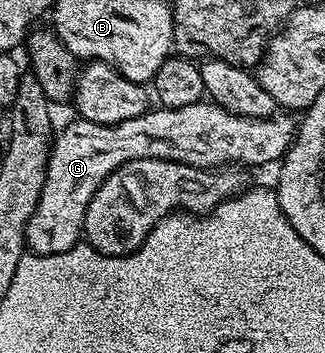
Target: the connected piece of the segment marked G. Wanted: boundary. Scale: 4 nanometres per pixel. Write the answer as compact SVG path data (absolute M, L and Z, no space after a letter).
M203 99L188 107L164 109L154 107L136 119L126 119L119 125L101 125L91 121L74 119L71 125L57 130L50 147L50 158L47 163L43 193L40 195L35 213L26 225L26 244L29 252L52 255L68 251L83 240L86 227L88 203L92 195L106 179L115 173L124 163L136 159L164 159L179 161L197 169L219 170L223 167L251 167L250 165L270 165L281 162L294 143L296 121L285 112L275 112L272 117L241 117L215 101Z

